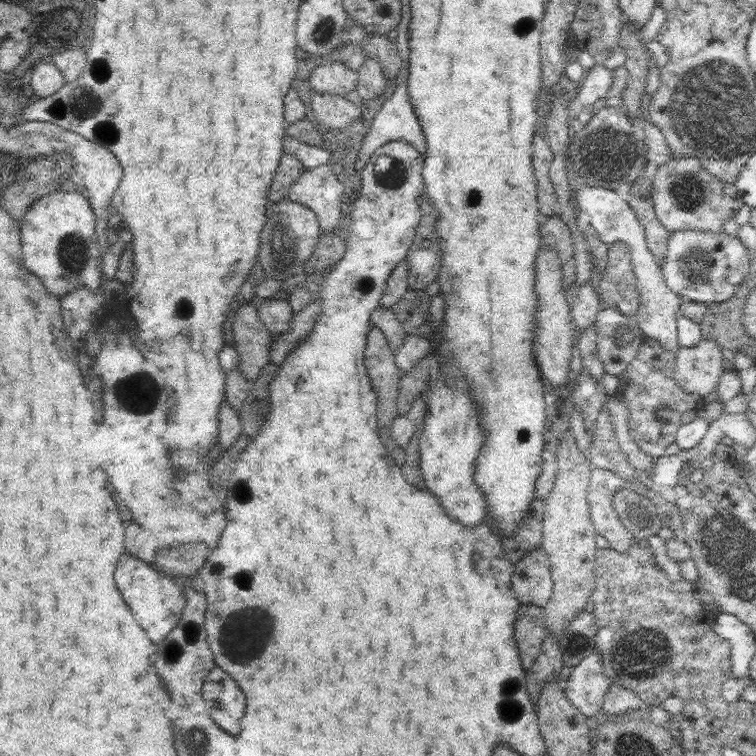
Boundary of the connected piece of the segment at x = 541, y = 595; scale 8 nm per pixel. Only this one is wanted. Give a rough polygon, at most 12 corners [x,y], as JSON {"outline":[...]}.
{"outline":[[541,546],[513,568],[519,604],[545,608],[553,592],[549,560]]}

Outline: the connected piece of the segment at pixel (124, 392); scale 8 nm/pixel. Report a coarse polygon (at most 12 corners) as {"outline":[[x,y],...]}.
{"outline":[[113,318],[95,370],[105,476],[157,548],[225,526],[205,468],[173,478],[169,396]]}

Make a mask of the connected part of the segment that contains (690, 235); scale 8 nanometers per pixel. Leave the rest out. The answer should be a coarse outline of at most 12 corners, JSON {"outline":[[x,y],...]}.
{"outline":[[725,232],[669,236],[669,290],[709,306],[729,300],[751,254]]}

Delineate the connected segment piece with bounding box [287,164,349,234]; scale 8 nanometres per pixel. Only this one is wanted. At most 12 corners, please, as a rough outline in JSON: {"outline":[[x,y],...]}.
{"outline":[[327,164],[305,168],[291,202],[317,216],[321,234],[343,224],[349,186]]}

